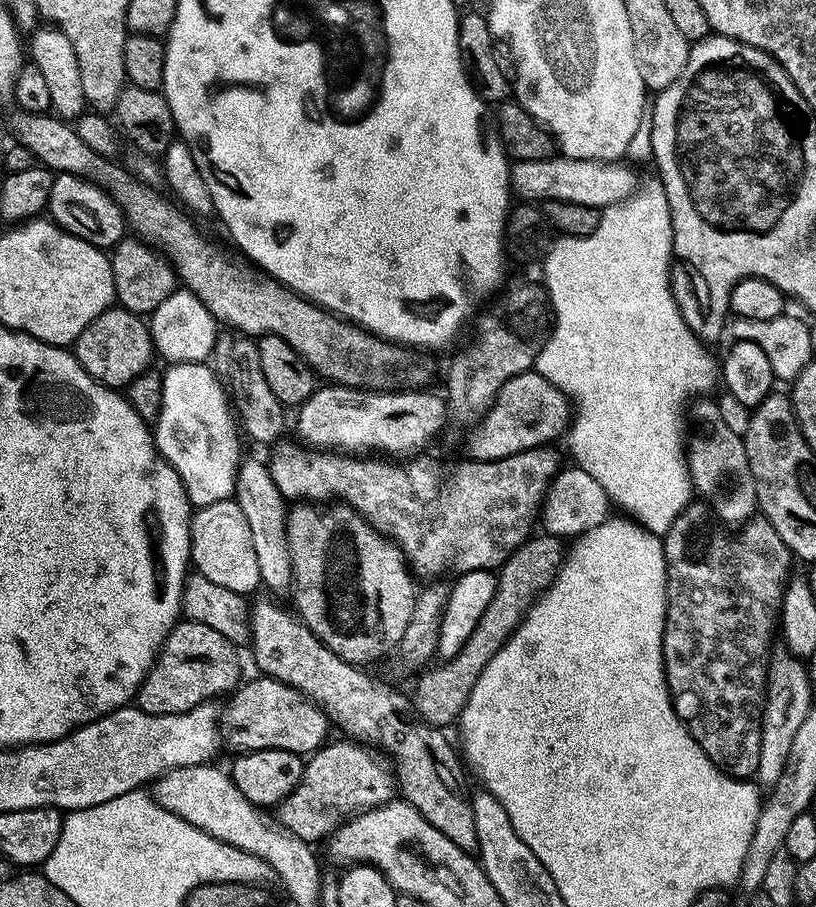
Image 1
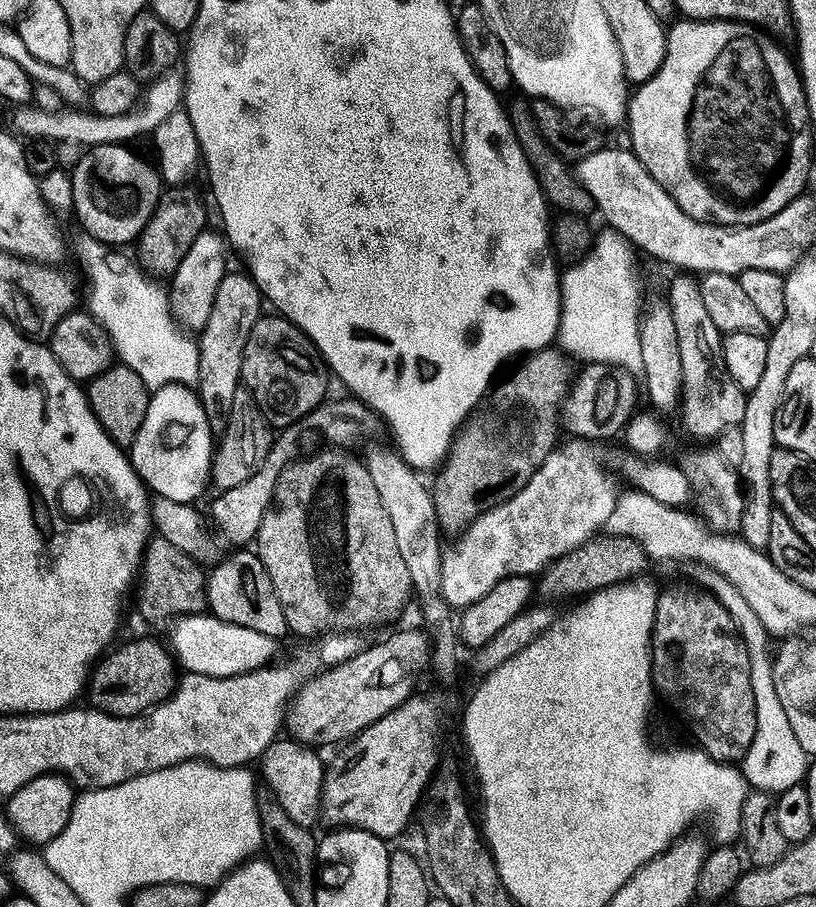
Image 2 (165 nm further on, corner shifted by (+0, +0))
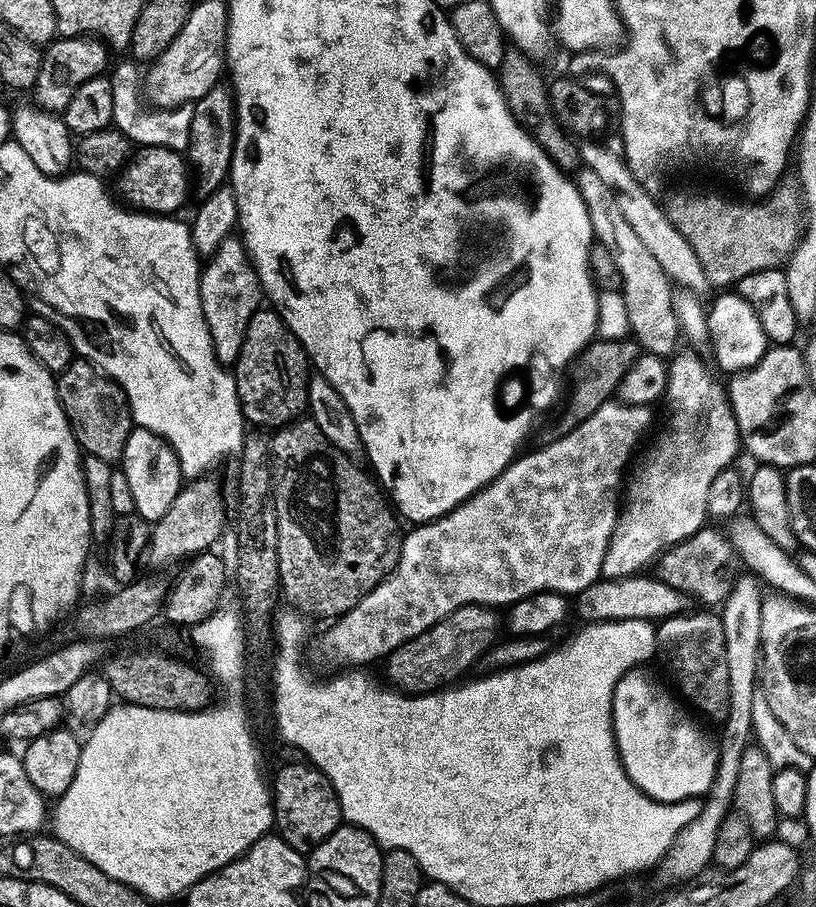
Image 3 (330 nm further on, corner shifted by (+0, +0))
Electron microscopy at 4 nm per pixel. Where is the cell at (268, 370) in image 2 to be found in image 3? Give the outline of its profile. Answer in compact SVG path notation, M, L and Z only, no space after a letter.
M264 306L256 311L245 328L241 352L234 363L236 393L245 421L260 430L275 430L303 417L308 407L308 385L306 377L310 372L310 357L300 344L300 339L286 326L279 312Z

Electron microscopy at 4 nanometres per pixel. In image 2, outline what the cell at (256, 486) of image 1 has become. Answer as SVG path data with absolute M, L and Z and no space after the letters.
M228 272L218 285L218 292L212 304L210 316L201 331L199 346L198 378L195 382L200 404L206 412L207 425L213 437L219 438L228 426L228 418L234 399L234 393L241 385L242 349L246 346L246 337L250 327L261 315L262 297L256 283L247 273Z

